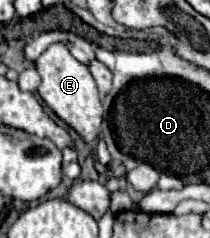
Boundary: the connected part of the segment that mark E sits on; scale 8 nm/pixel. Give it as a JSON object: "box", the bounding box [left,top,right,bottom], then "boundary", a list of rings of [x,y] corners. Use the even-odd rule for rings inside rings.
{"box":[36,42,102,142],"boundary":[[[54,42],[36,60],[36,70],[42,76],[42,82],[38,86],[38,94],[42,96],[42,100],[86,142],[96,140],[102,122],[102,102],[88,64],[78,62],[62,42]]]}

